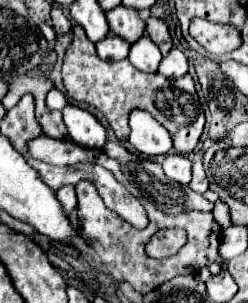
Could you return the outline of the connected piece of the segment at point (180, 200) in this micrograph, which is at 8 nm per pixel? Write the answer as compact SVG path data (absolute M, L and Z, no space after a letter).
M114 140L114 142L106 142L104 150L106 150L106 154L108 154L110 158L116 158L116 160L120 162L120 166L122 166L124 174L128 176L128 180L130 180L136 188L140 188L142 196L148 198L150 202L154 202L154 206L156 206L158 210L162 210L162 212L166 212L166 214L180 214L180 212L184 212L184 210L212 212L214 204L210 204L202 194L190 190L188 186L182 186L182 184L166 178L160 164L156 164L156 162L152 162L152 160L144 160L144 158L132 154L132 152L128 152L128 150L124 148L124 144L120 144L120 142L116 142L116 140Z

